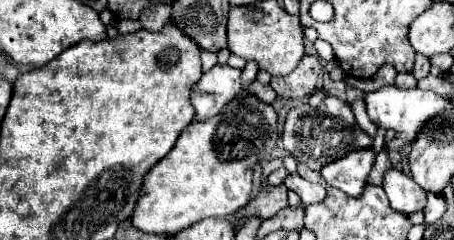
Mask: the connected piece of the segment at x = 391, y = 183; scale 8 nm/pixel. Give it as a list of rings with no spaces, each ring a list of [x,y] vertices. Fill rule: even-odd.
[[[389,169],[383,177],[383,189],[389,197],[389,203],[395,211],[411,215],[415,211],[425,209],[425,189],[415,183],[409,175],[397,169]]]

